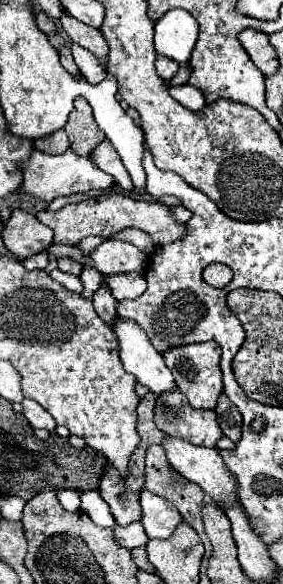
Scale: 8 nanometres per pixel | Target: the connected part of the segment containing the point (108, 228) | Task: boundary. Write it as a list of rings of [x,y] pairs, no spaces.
[[[121,193],[101,195],[97,199],[71,203],[59,211],[39,211],[37,219],[55,231],[55,237],[53,237],[55,243],[69,243],[69,245],[79,243],[83,237],[89,237],[89,235],[99,235],[99,237],[107,239],[127,227],[135,227],[135,229],[149,233],[151,239],[155,241],[155,245],[169,245],[173,241],[183,239],[187,233],[185,223],[179,223],[167,205],[133,199],[133,197],[121,195]]]

